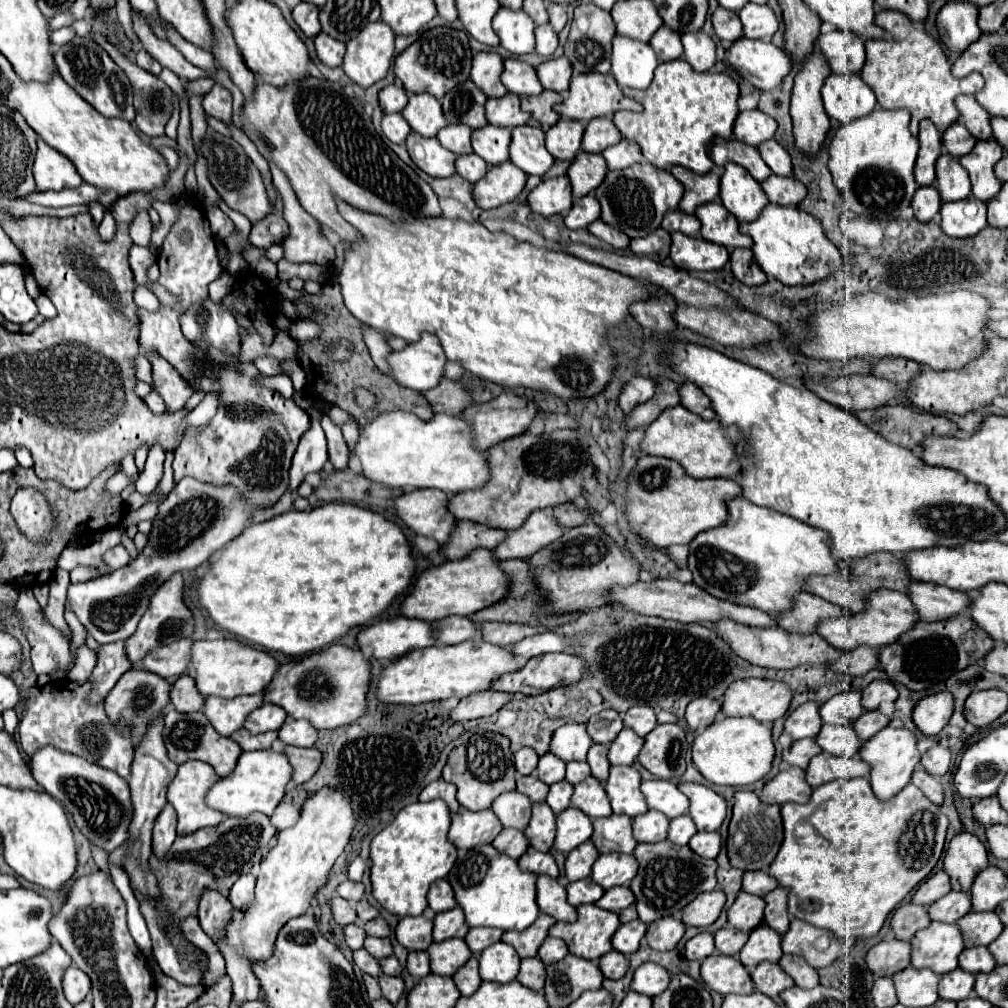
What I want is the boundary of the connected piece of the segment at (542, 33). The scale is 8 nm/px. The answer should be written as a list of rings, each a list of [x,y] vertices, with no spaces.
[[[549,22],[537,26],[537,28],[535,28],[535,36],[537,36],[537,48],[535,48],[537,54],[541,54],[541,56],[551,56],[551,54],[557,50],[559,38],[557,38],[557,32],[553,30],[553,26],[551,26]]]

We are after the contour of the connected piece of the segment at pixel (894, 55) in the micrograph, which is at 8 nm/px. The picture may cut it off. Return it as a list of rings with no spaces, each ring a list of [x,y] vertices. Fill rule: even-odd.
[[[881,10],[875,16],[875,24],[893,32],[893,42],[869,40],[867,62],[861,70],[861,78],[869,84],[877,96],[881,108],[907,108],[911,112],[911,134],[917,136],[919,122],[929,118],[939,132],[957,122],[959,110],[955,106],[955,96],[959,94],[977,94],[985,80],[981,74],[973,72],[965,78],[955,78],[951,74],[951,64],[943,52],[941,42],[937,42],[925,28],[913,24],[909,16],[897,10]]]

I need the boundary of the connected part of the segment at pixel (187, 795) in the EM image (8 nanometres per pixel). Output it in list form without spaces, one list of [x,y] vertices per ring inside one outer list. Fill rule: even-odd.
[[[185,762],[179,766],[177,770],[177,776],[173,778],[173,782],[169,784],[169,792],[167,792],[167,802],[175,808],[177,812],[177,834],[179,836],[187,836],[187,834],[193,834],[195,830],[199,828],[205,828],[205,826],[217,826],[219,822],[225,820],[225,816],[221,816],[221,812],[213,812],[205,806],[203,798],[205,798],[205,792],[217,782],[217,776],[213,772],[213,768],[205,762]]]

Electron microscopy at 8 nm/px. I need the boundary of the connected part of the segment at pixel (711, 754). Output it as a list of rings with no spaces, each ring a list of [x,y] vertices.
[[[723,718],[715,720],[693,740],[691,746],[693,762],[699,772],[711,784],[723,786],[747,786],[769,774],[771,762],[775,758],[775,744],[771,728],[755,718]]]

